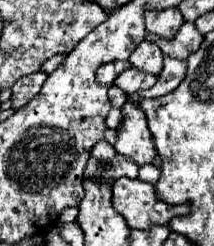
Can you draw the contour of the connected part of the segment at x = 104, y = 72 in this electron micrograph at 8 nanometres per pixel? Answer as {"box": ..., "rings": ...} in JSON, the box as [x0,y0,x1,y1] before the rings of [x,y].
{"box":[97,62,129,86],"rings":[[[109,62],[109,64],[103,64],[99,70],[97,70],[97,80],[105,86],[111,86],[113,80],[129,68],[129,62]]]}

